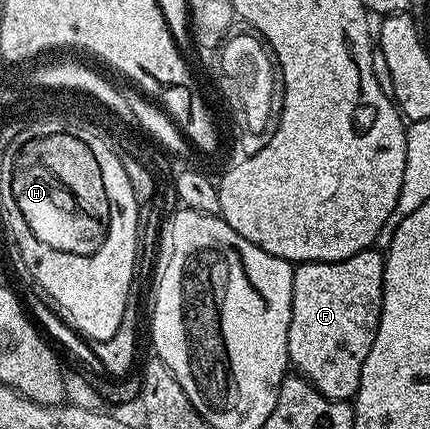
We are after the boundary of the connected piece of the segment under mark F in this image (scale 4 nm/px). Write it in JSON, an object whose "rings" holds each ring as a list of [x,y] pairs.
{"rings":[[[370,247],[335,263],[307,261],[293,271],[291,327],[287,335],[289,364],[332,401],[352,402],[357,396],[363,363],[381,318],[385,258]]]}

